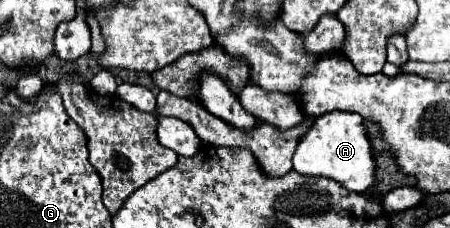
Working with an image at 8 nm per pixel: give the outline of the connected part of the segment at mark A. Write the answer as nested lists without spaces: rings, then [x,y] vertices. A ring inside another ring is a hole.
[[[329,112],[315,118],[311,130],[301,138],[295,154],[293,168],[305,176],[327,176],[351,192],[365,192],[375,184],[375,158],[373,146],[363,126],[363,118],[353,112]]]

